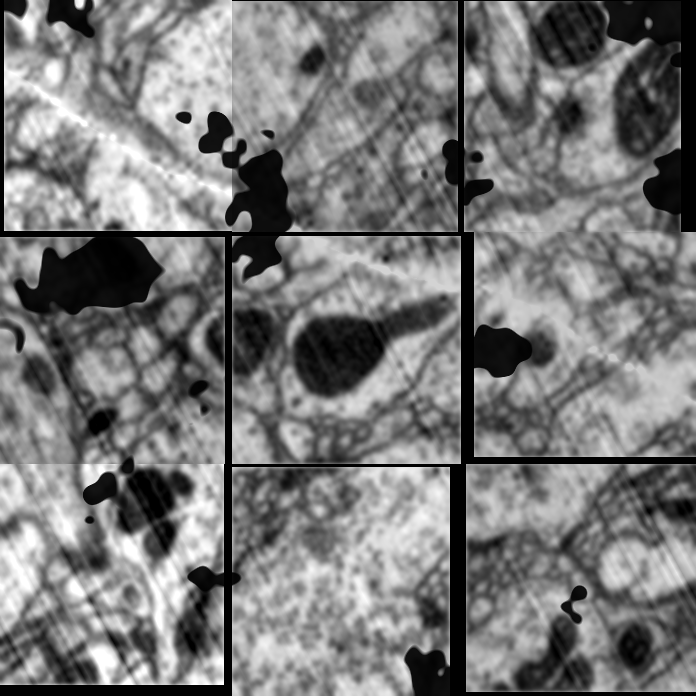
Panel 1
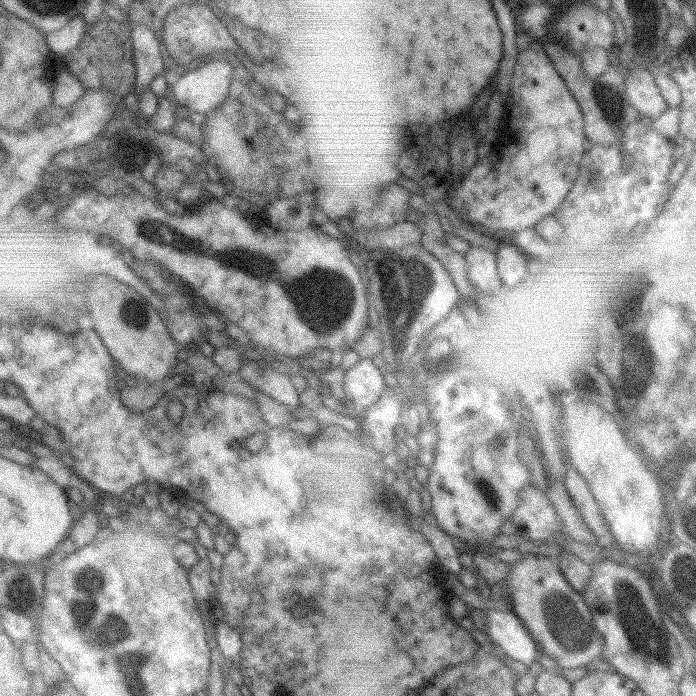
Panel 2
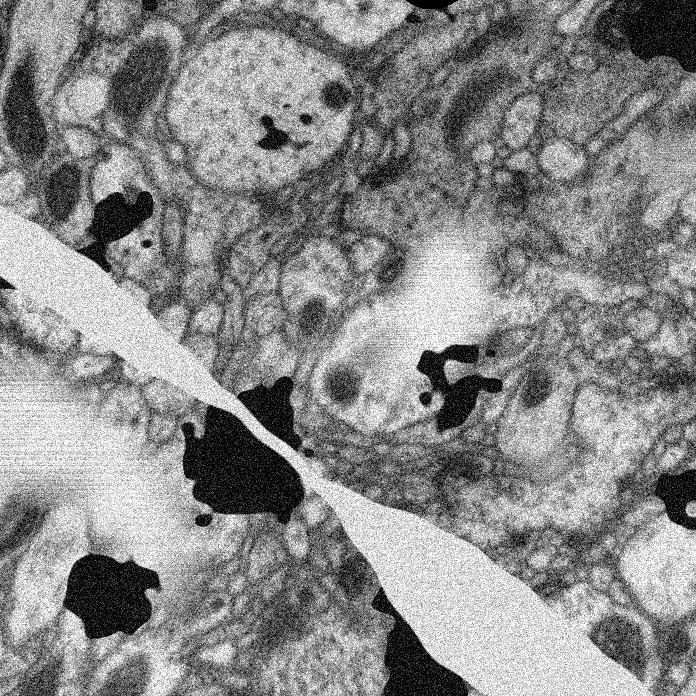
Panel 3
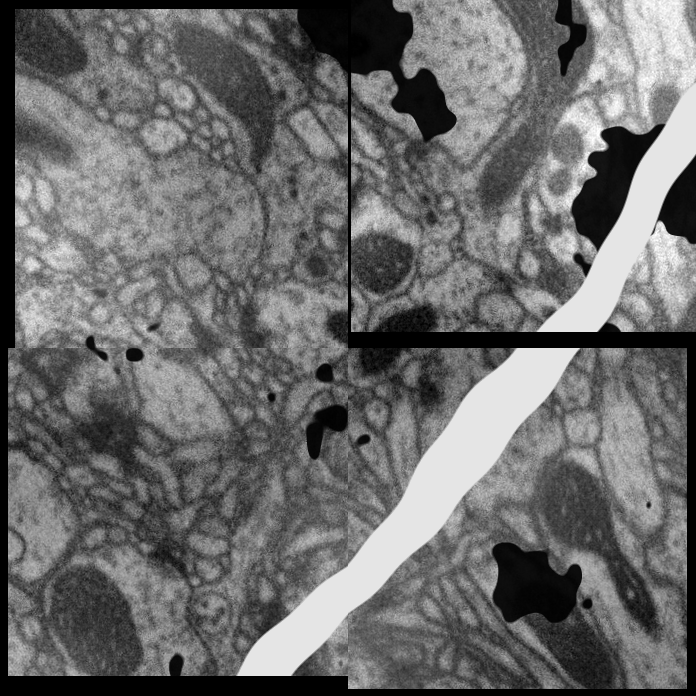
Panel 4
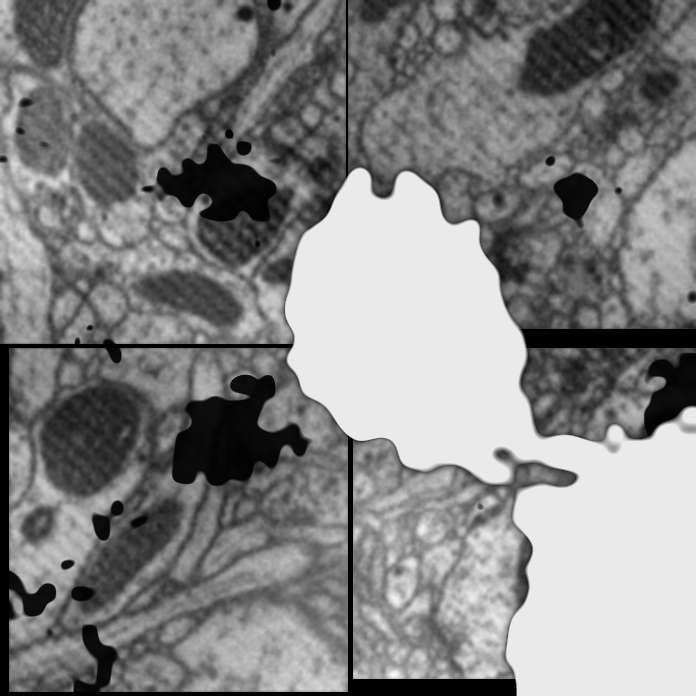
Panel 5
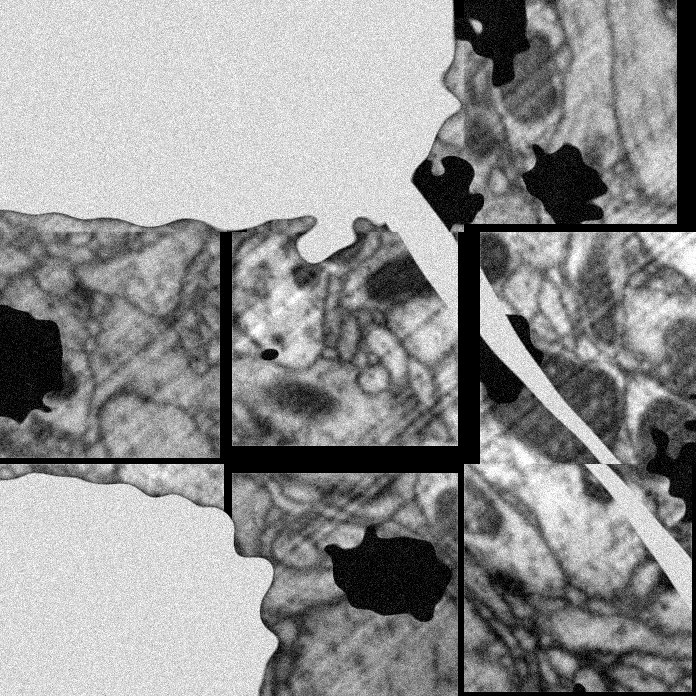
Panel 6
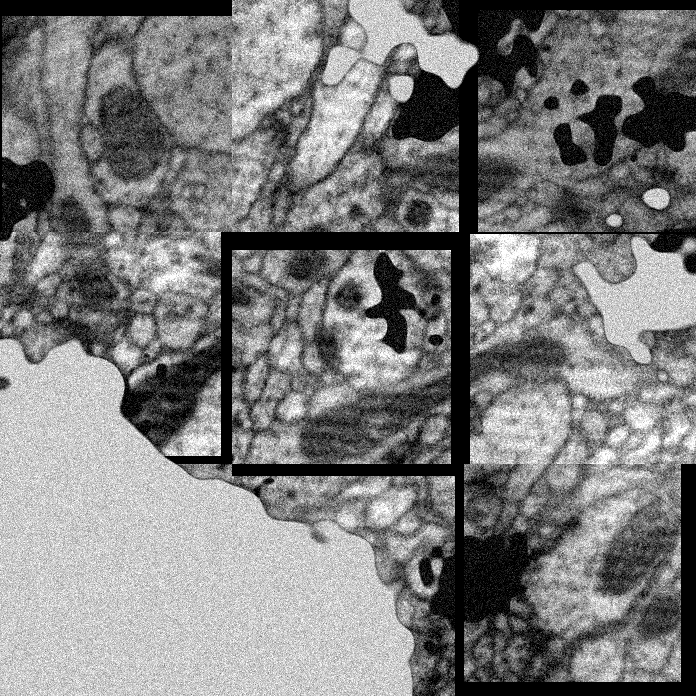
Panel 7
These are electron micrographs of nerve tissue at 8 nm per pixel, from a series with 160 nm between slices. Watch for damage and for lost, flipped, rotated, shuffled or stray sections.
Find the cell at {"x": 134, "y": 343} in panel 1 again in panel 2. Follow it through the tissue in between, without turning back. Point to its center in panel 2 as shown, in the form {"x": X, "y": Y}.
{"x": 510, "y": 265}

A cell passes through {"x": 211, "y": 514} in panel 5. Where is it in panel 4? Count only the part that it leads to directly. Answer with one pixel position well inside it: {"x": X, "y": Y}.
{"x": 401, "y": 435}

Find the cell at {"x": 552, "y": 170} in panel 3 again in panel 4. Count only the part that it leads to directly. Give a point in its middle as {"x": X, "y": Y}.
{"x": 162, "y": 136}

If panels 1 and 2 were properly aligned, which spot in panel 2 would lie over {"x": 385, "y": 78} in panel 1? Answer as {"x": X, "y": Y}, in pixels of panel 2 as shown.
{"x": 248, "y": 34}

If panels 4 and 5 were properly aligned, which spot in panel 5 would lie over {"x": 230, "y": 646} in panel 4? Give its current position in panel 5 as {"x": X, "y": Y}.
{"x": 414, "y": 601}

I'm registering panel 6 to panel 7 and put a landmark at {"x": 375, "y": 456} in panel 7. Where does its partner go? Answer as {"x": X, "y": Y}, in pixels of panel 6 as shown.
{"x": 298, "y": 436}

